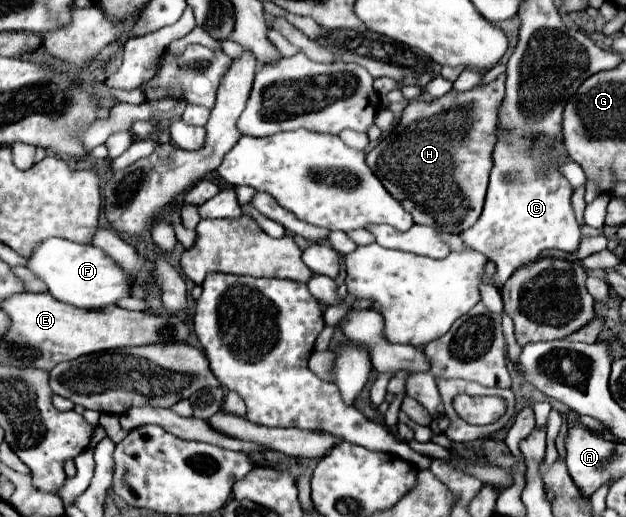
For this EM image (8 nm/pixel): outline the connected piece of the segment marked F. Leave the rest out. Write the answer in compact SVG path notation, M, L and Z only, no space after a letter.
M49 238L41 242L31 254L27 268L47 284L53 298L59 298L61 302L73 304L77 308L99 310L99 306L117 306L121 298L131 296L131 278L127 278L127 272L119 268L119 264L111 262L103 250L89 244L85 246L67 242L63 238Z

